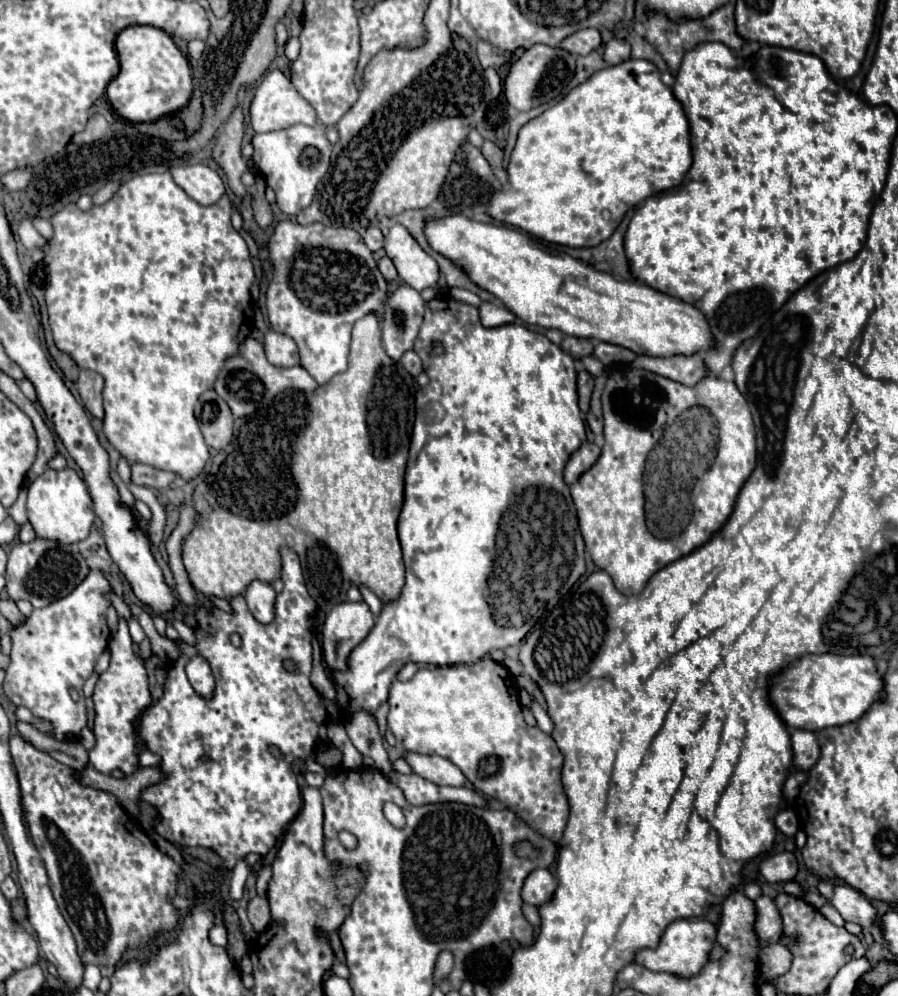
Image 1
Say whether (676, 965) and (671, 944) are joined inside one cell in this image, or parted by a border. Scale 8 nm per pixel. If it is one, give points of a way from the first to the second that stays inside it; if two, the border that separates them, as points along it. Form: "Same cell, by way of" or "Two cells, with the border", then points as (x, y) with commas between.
Same cell, by way of (675, 955)

